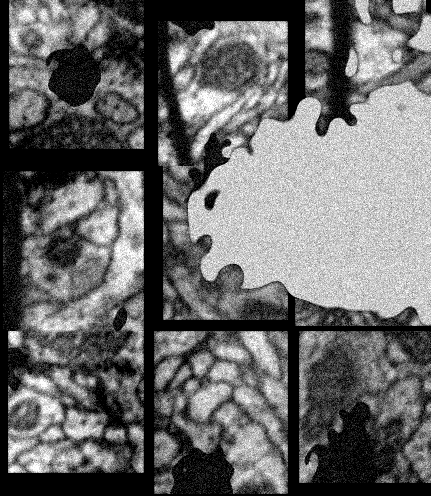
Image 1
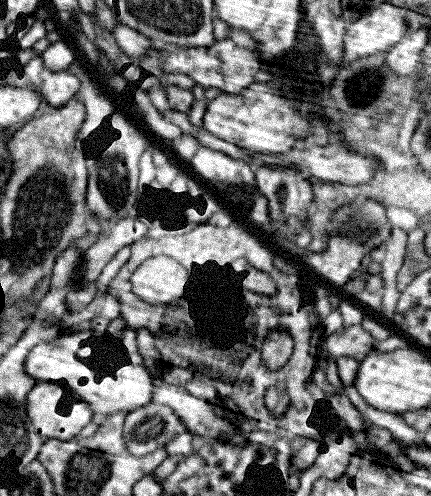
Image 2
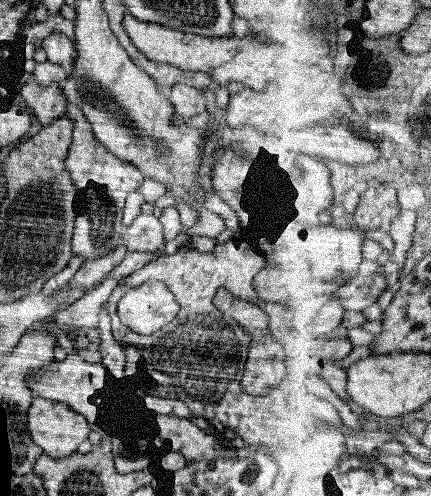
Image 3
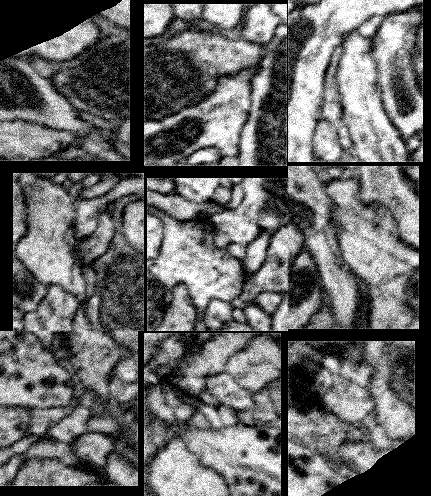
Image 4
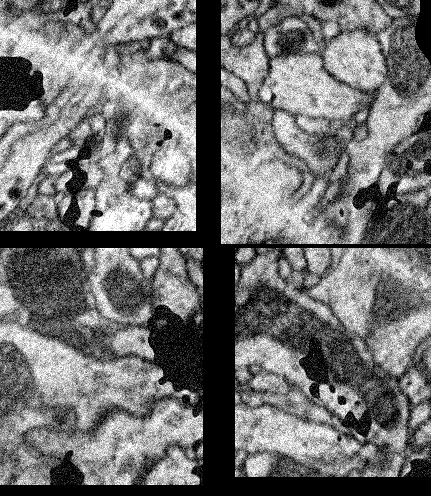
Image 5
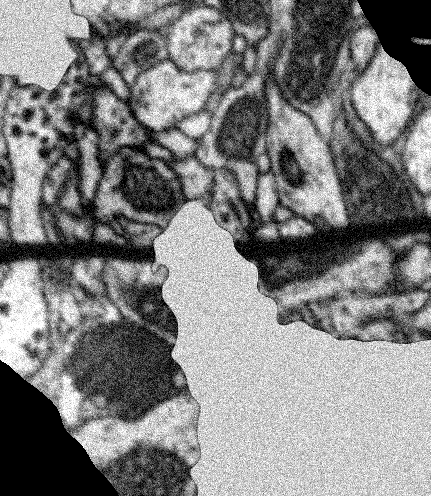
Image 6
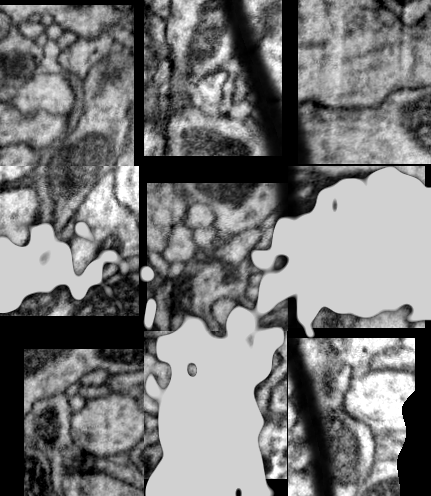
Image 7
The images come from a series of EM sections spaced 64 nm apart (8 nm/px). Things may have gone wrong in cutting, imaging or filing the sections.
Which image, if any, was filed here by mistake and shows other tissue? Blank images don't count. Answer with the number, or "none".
none

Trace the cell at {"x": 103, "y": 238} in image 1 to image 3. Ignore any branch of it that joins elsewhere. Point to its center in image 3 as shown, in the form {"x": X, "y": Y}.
{"x": 419, "y": 38}

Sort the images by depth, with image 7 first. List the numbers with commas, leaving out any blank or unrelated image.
7, 6, 5, 4, 3, 2, 1

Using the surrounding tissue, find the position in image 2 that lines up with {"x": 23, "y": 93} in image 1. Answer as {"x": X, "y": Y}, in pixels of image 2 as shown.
{"x": 156, "y": 261}

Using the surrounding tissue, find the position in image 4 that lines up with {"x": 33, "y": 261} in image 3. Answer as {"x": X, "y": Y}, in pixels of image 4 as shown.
{"x": 100, "y": 90}

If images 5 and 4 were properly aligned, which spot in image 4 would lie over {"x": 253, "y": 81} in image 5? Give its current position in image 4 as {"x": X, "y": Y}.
{"x": 71, "y": 296}

